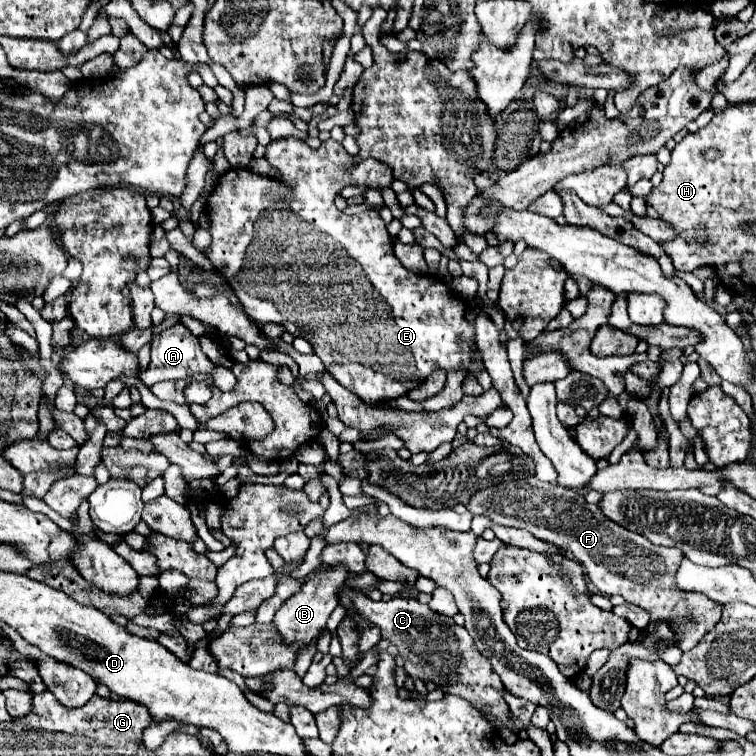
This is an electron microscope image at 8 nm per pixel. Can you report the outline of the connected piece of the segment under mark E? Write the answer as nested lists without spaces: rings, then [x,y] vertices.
[[[286,137],[286,139],[278,139],[278,141],[272,141],[268,147],[266,147],[266,161],[270,165],[278,165],[278,181],[274,181],[272,177],[264,177],[264,175],[256,175],[256,173],[250,173],[248,169],[230,169],[228,173],[224,173],[218,183],[216,183],[216,189],[212,191],[212,195],[208,197],[208,217],[212,221],[212,229],[210,229],[210,235],[212,235],[212,247],[208,249],[206,257],[214,263],[214,267],[218,267],[228,283],[232,285],[236,297],[240,299],[246,315],[258,323],[280,323],[286,327],[288,333],[292,333],[294,337],[302,337],[306,341],[312,343],[314,347],[314,353],[322,359],[324,367],[332,373],[332,377],[346,389],[350,389],[354,395],[362,397],[362,401],[366,401],[368,405],[380,405],[380,403],[388,403],[388,401],[394,401],[398,399],[400,395],[406,395],[408,391],[412,391],[414,387],[422,385],[426,381],[426,377],[432,375],[432,371],[436,369],[442,369],[446,373],[452,373],[452,371],[464,371],[466,377],[474,377],[478,375],[480,371],[484,371],[484,365],[482,365],[482,355],[478,353],[478,347],[472,347],[470,345],[470,339],[474,339],[474,327],[468,323],[466,319],[466,301],[462,297],[458,297],[454,291],[450,291],[450,287],[444,283],[444,281],[438,281],[434,279],[434,275],[420,275],[420,273],[412,273],[408,271],[406,267],[400,265],[400,261],[394,257],[394,251],[392,251],[392,243],[390,243],[390,235],[386,231],[386,225],[384,221],[380,219],[378,211],[374,209],[368,209],[368,211],[362,211],[362,213],[356,213],[356,215],[346,215],[344,211],[336,209],[334,205],[334,199],[336,195],[346,187],[346,185],[354,185],[354,187],[366,187],[366,189],[376,189],[376,191],[382,191],[386,187],[392,187],[392,181],[394,181],[394,175],[390,173],[390,167],[388,165],[382,165],[382,161],[374,161],[372,157],[368,159],[362,159],[362,161],[356,161],[356,157],[348,155],[344,151],[344,147],[332,139],[324,141],[320,145],[320,149],[310,149],[304,141],[298,141],[294,137]]]

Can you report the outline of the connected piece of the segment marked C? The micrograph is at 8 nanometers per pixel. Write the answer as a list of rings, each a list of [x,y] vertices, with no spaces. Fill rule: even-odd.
[[[344,587],[338,593],[338,603],[346,611],[352,609],[354,621],[368,621],[380,627],[382,639],[398,647],[398,653],[404,659],[404,669],[412,679],[418,677],[422,681],[436,683],[444,693],[458,695],[470,701],[470,705],[474,705],[484,715],[496,717],[500,725],[514,723],[514,719],[510,717],[510,709],[504,701],[504,685],[500,677],[492,671],[490,661],[478,653],[468,631],[456,625],[452,617],[434,613],[428,605],[422,605],[416,599],[394,597],[390,601],[376,603],[362,591],[350,587]]]

